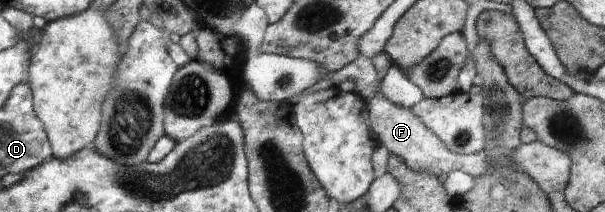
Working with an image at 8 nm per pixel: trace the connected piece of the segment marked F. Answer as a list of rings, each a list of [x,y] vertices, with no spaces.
[[[378,79],[377,90],[374,96],[368,100],[368,109],[371,116],[371,128],[380,138],[380,144],[384,145],[390,154],[400,156],[410,170],[418,170],[418,172],[424,172],[426,175],[434,174],[436,177],[442,174],[448,175],[451,171],[461,171],[473,178],[478,178],[478,176],[484,176],[484,172],[488,172],[491,159],[488,158],[486,150],[476,152],[476,154],[451,152],[446,148],[446,144],[420,118],[412,113],[410,108],[404,108],[404,106],[390,102],[380,92],[380,84],[382,84],[382,80],[379,81]]]

